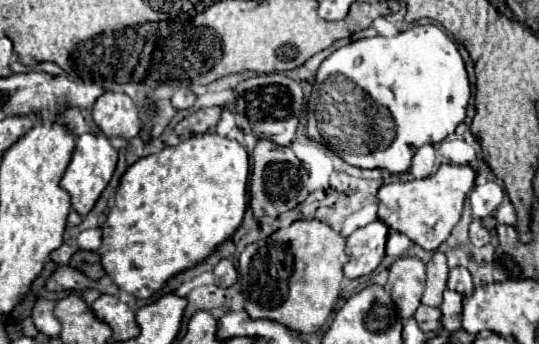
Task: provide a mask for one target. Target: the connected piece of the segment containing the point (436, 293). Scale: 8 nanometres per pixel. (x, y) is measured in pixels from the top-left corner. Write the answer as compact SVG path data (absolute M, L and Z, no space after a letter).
M437 251L427 263L427 283L423 293L423 305L431 305L431 307L441 305L443 291L447 289L447 275L449 275L447 257Z

